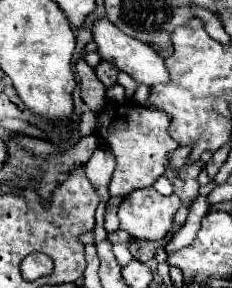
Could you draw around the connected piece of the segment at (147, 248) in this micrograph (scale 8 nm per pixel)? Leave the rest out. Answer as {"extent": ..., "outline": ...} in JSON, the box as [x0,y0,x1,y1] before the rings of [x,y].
{"extent":[126,230,178,262],"outline":[[[172,230],[172,232],[168,232],[162,240],[138,240],[138,238],[130,238],[130,242],[126,244],[126,248],[130,250],[130,254],[136,258],[136,260],[140,260],[140,262],[148,262],[148,260],[152,260],[154,256],[156,256],[156,252],[160,250],[160,248],[164,248],[170,240],[172,240],[172,236],[176,234],[178,230]]]}

